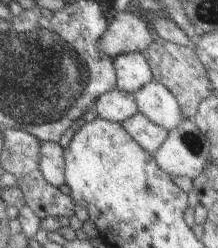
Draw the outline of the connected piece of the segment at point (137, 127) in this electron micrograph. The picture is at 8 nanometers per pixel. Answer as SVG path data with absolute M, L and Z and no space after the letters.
M139 113L129 116L120 123L127 136L146 152L153 153L155 148L165 140L167 131L155 124L152 124Z

